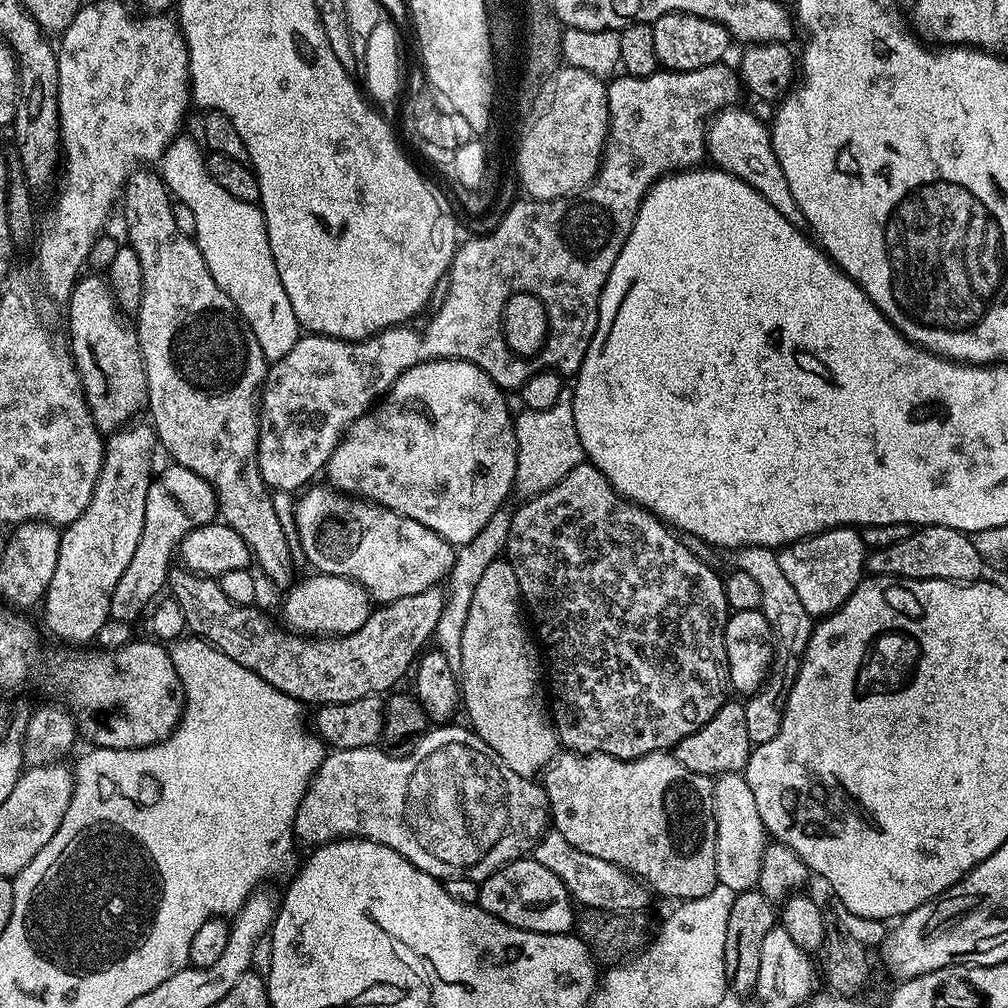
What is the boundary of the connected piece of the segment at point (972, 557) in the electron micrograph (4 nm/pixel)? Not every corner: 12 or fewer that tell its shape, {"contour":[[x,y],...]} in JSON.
{"contour":[[937,524],[869,551],[869,573],[975,582],[986,558]]}

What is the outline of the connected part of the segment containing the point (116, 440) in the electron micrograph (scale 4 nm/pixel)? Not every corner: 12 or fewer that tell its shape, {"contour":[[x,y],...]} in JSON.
{"contour":[[151,423],[107,437],[61,531],[44,624],[84,646],[110,618],[152,485]]}

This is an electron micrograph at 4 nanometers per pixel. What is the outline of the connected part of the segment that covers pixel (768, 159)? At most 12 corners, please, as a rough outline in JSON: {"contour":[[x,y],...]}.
{"contour":[[740,106],[708,121],[706,156],[805,223],[769,125]]}

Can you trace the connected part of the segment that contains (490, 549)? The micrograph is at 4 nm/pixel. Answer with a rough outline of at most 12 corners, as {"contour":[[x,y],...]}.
{"contour":[[499,508],[459,545],[434,634],[450,668],[490,562],[505,555],[512,513]]}

